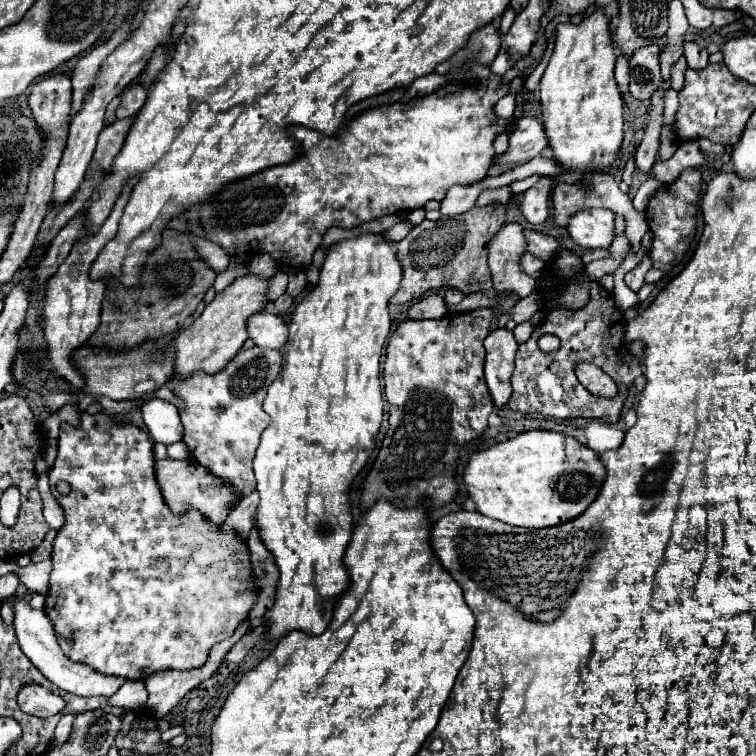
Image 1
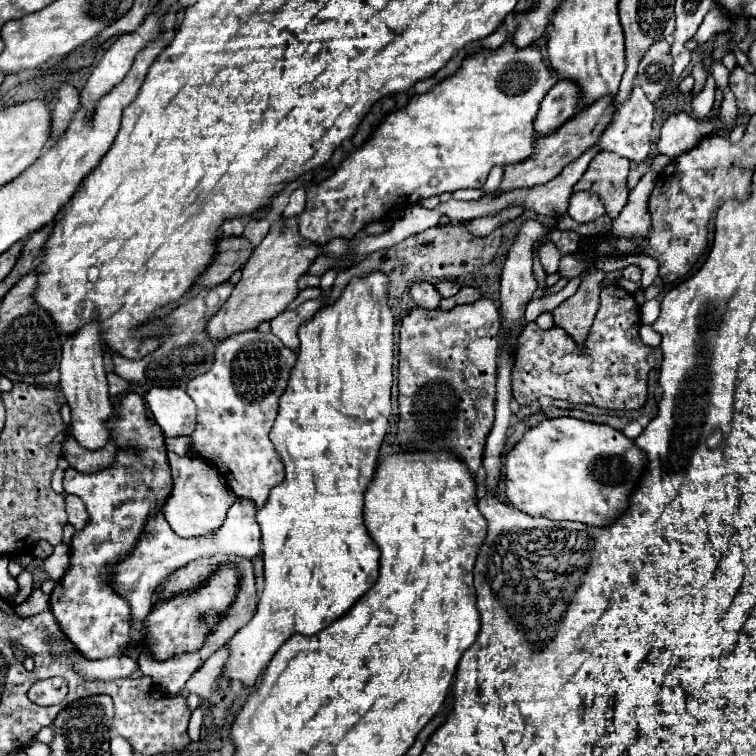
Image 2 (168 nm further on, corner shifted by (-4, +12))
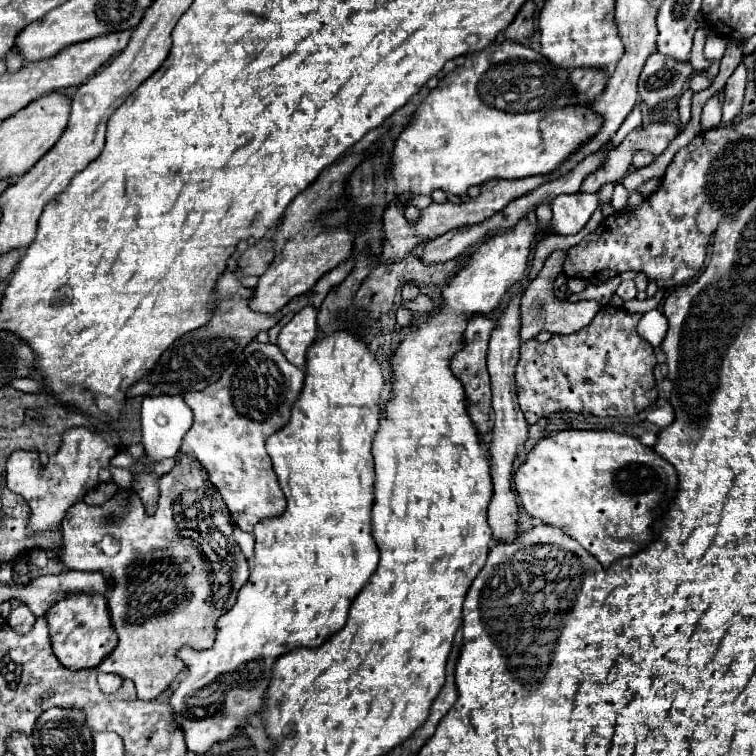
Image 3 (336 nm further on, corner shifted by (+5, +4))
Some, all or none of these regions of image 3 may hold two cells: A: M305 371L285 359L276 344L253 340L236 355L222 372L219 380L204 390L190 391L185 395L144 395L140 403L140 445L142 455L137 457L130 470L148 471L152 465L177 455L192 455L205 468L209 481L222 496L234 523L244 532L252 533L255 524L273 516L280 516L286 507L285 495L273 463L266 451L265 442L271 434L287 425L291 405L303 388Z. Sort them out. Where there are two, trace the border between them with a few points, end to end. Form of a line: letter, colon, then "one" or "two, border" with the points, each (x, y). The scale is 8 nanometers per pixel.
A: two, border (182, 395), (182, 400), (192, 411), (193, 421), (182, 437), (178, 449), (179, 453)

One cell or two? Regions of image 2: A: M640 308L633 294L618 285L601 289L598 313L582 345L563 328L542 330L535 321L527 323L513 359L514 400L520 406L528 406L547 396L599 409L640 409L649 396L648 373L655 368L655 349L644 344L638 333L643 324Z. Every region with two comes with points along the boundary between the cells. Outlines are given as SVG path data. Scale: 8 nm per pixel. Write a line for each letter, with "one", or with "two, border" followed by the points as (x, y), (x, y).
A: one

